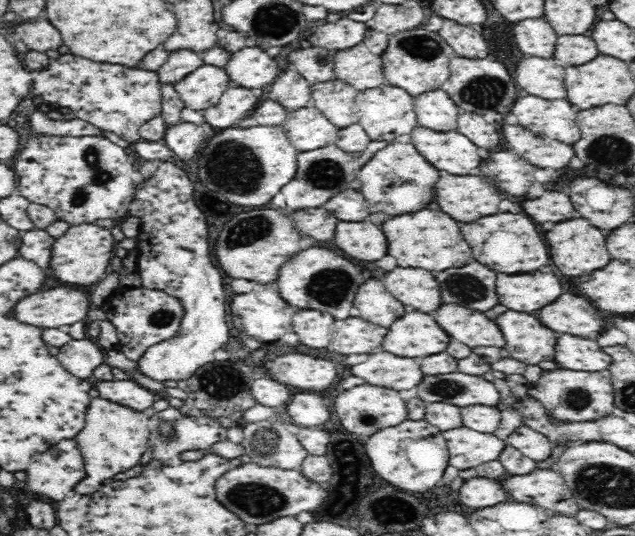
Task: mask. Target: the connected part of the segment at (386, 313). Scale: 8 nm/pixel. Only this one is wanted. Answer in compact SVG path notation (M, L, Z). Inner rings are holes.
M367 279L359 291L356 290L353 307L363 319L386 328L405 313L405 307L393 294L387 293L383 283L377 279Z

